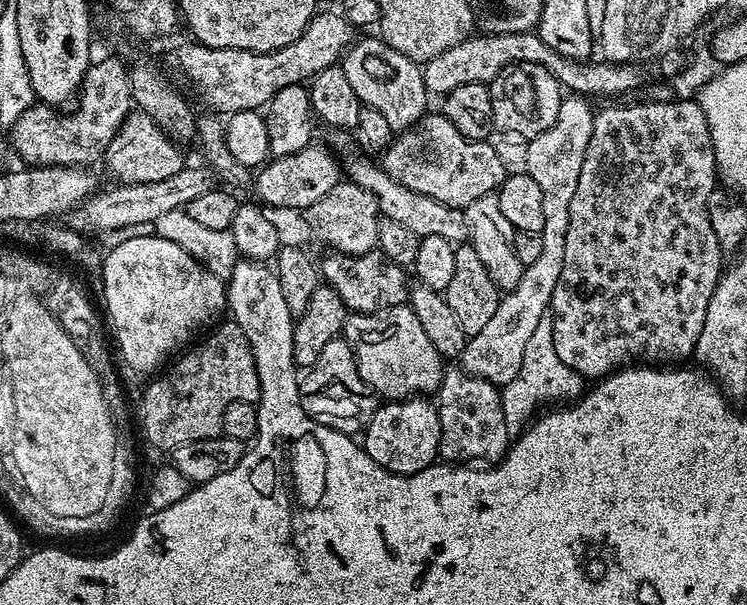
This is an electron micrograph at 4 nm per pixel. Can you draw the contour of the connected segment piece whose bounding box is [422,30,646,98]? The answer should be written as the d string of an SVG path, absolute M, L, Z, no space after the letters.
M499 32L476 34L462 43L458 43L436 55L425 63L423 67L424 84L429 93L445 96L450 90L458 86L489 83L506 66L517 63L542 65L555 76L555 80L563 89L583 96L616 96L621 97L628 89L634 89L645 83L646 76L635 63L614 63L598 60L580 61L566 58L541 40L539 33L527 32Z

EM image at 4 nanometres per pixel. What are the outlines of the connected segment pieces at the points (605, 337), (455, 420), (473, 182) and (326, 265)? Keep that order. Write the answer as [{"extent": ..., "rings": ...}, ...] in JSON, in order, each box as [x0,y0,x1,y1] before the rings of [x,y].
[{"extent":[550,98,722,378],"rings":[[[675,98],[668,104],[626,104],[620,108],[604,108],[592,118],[592,133],[586,146],[586,158],[582,158],[582,174],[578,174],[578,190],[570,198],[570,230],[566,230],[566,246],[562,258],[562,274],[558,274],[558,286],[550,307],[553,310],[554,347],[558,357],[583,378],[603,378],[627,365],[636,362],[649,344],[660,356],[688,356],[696,351],[698,334],[702,334],[702,322],[706,322],[706,306],[714,294],[722,271],[720,243],[710,226],[708,199],[718,186],[718,173],[714,146],[706,122],[706,114],[695,99]]]},{"extent":[434,366,510,462],"rings":[[[459,366],[445,367],[444,377],[440,383],[440,389],[434,394],[434,403],[438,410],[438,422],[440,423],[440,456],[448,462],[498,462],[504,457],[504,453],[510,447],[510,437],[506,428],[506,421],[502,414],[502,398],[500,397],[501,389],[497,385],[486,382],[477,376],[471,376],[469,372],[465,372]]]},{"extent":[380,113,508,209],"rings":[[[441,113],[426,114],[423,119],[416,121],[411,128],[401,131],[399,136],[386,150],[380,165],[399,184],[416,193],[434,198],[451,208],[464,209],[475,199],[484,197],[487,193],[497,191],[508,175],[508,169],[499,152],[489,141],[468,140],[464,135],[458,134],[454,124]]]},{"extent":[318,250,409,313],"rings":[[[373,250],[361,256],[347,256],[344,252],[329,251],[327,255],[324,261],[319,261],[318,271],[323,283],[335,290],[338,298],[342,298],[349,313],[380,312],[407,301],[409,273],[401,265],[390,262],[390,258],[386,258],[383,252]]]}]

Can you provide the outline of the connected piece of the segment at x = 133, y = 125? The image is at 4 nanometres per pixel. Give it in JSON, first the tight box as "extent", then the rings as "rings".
{"extent":[102,110,186,184],"rings":[[[136,110],[124,119],[124,125],[114,134],[103,154],[102,164],[117,176],[120,184],[162,182],[162,178],[170,178],[186,166],[180,148],[181,145],[171,140],[143,110]]]}

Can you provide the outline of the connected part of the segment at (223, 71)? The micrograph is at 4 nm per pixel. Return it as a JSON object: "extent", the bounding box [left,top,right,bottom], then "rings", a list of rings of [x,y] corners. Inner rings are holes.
{"extent":[176,11,354,114],"rings":[[[321,11],[313,15],[312,21],[302,30],[302,34],[290,46],[282,46],[273,52],[251,52],[250,50],[238,50],[237,48],[208,48],[205,44],[188,42],[185,48],[176,52],[176,64],[192,79],[196,92],[209,104],[209,109],[220,114],[234,112],[254,112],[263,109],[286,86],[304,84],[311,81],[322,70],[333,67],[347,52],[349,44],[354,40],[354,29],[351,24],[345,22],[343,15]]]}

